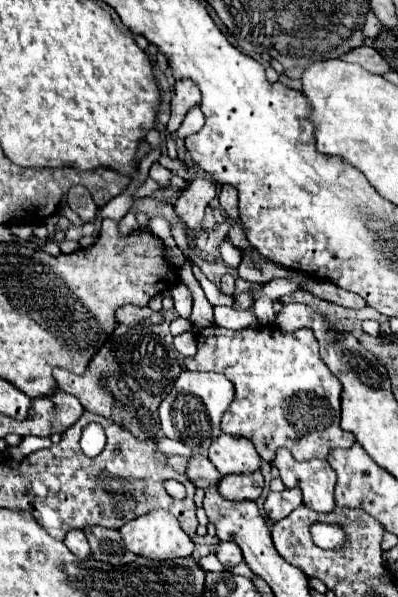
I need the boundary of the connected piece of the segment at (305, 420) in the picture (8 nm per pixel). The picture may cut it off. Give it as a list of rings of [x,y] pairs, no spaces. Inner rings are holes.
[[[220,326],[202,328],[198,332],[198,352],[194,358],[186,358],[188,370],[210,370],[224,374],[236,388],[236,398],[222,416],[222,432],[232,436],[244,436],[252,440],[258,454],[272,462],[278,448],[288,448],[296,460],[326,458],[334,448],[350,448],[356,438],[352,432],[340,428],[340,394],[342,384],[318,354],[318,340],[310,328],[300,328],[294,334],[282,334],[274,326],[258,326],[244,330],[226,330]]]

